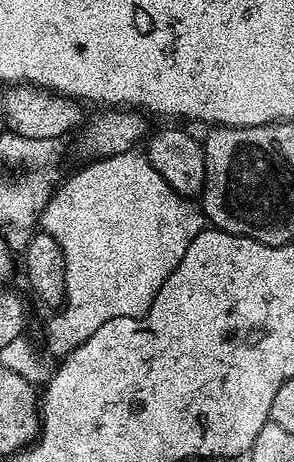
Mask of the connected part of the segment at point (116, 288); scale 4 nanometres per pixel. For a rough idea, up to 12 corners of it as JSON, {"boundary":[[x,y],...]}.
{"boundary":[[141,152],[99,157],[40,218],[65,359],[143,317],[204,228]]}

